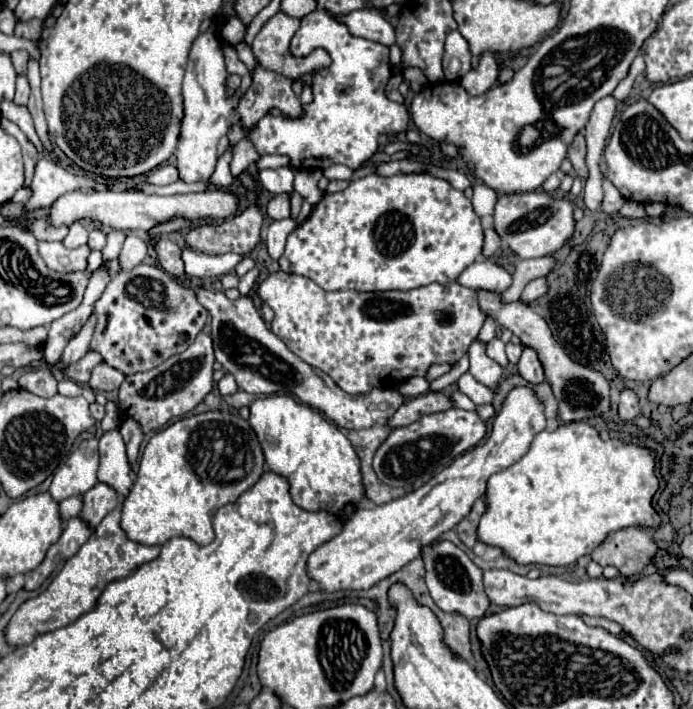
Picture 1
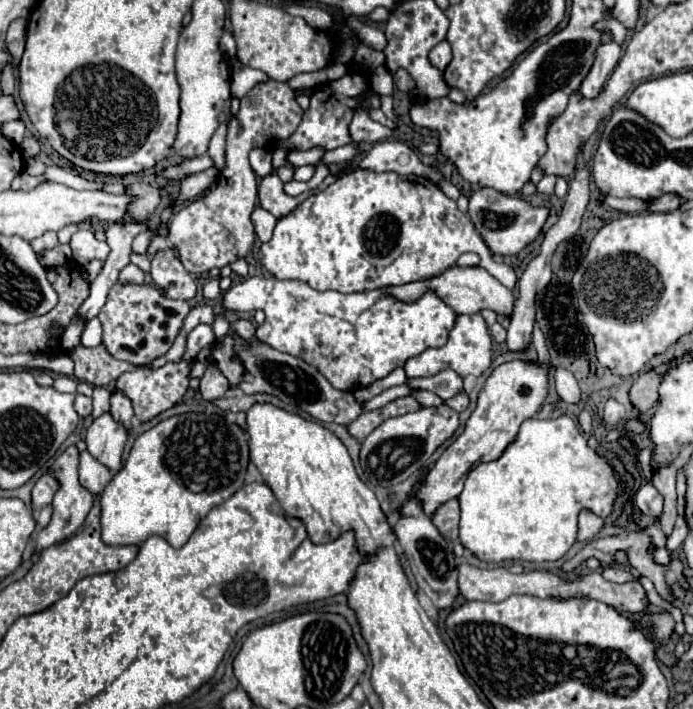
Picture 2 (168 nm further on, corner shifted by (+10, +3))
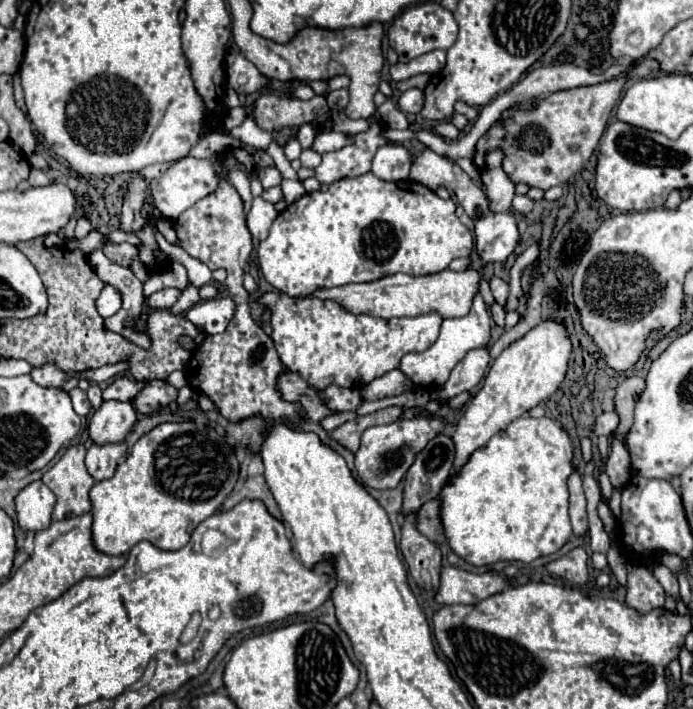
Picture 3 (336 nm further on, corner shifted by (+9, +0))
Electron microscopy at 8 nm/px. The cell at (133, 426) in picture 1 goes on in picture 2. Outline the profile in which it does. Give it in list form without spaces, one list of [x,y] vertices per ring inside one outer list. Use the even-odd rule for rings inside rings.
[[[121,392],[111,394],[111,416],[115,422],[123,424],[127,430],[131,430],[131,418],[133,418],[133,406],[129,398],[125,398]]]

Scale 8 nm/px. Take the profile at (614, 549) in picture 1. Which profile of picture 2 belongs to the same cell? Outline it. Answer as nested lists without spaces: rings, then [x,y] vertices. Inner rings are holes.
[[[583,510],[579,514],[579,534],[577,534],[577,540],[579,542],[591,540],[603,526],[605,526],[605,520],[603,518],[591,514],[589,510]]]

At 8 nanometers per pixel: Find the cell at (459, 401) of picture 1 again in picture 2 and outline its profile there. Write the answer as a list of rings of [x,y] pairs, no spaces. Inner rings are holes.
[[[413,390],[413,396],[415,396],[423,406],[441,406],[441,404],[445,404],[437,394],[427,392],[427,390]]]

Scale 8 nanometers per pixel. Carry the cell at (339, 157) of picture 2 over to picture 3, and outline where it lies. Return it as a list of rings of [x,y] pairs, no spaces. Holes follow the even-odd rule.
[[[310,147],[310,149],[304,149],[302,155],[300,155],[300,163],[302,163],[302,167],[310,167],[310,169],[314,169],[314,167],[320,165],[320,161],[322,161],[320,153],[316,153],[312,147]]]

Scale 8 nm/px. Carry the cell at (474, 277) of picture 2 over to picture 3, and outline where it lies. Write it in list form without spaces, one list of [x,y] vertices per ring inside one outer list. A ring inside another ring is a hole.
[[[444,269],[440,273],[422,275],[422,277],[396,273],[396,275],[382,277],[370,283],[350,283],[342,287],[316,289],[308,297],[318,297],[322,301],[330,299],[354,315],[372,315],[372,317],[382,317],[382,319],[418,317],[432,311],[442,317],[464,317],[470,311],[470,301],[474,293],[478,293],[478,281],[480,281],[480,275],[474,269],[466,269],[462,273]]]

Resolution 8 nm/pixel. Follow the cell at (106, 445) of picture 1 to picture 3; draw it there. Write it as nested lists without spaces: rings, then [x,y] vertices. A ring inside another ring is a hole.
[[[104,401],[90,417],[88,433],[96,445],[124,441],[136,421],[136,409],[130,401]]]

